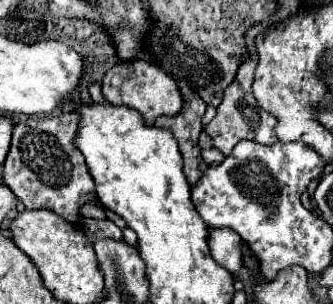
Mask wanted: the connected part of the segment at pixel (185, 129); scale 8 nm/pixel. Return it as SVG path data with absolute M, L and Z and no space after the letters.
M178 82L178 86L184 96L182 112L174 118L160 116L156 120L156 126L168 128L174 134L174 138L178 140L178 146L180 146L180 154L184 158L184 174L186 174L188 182L192 186L196 186L196 182L200 180L200 174L208 168L208 164L202 162L200 146L198 146L198 136L202 132L202 116L206 112L206 104L184 82Z

